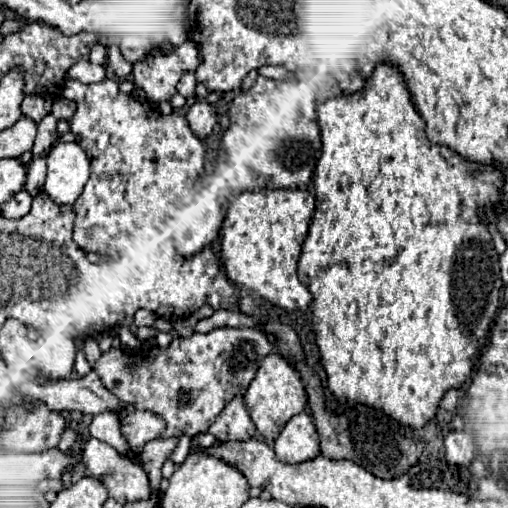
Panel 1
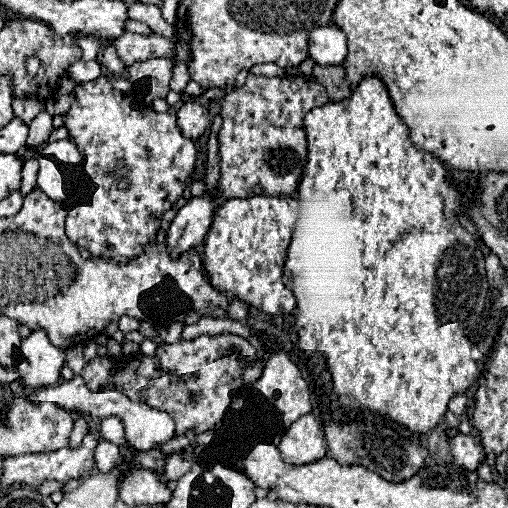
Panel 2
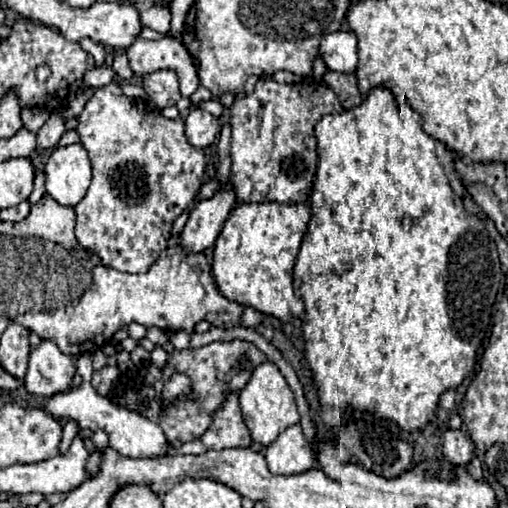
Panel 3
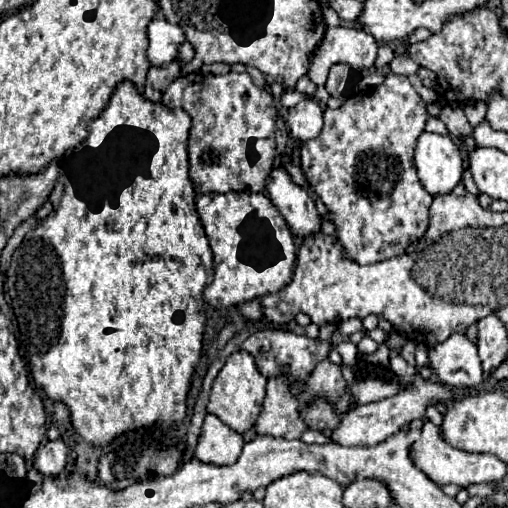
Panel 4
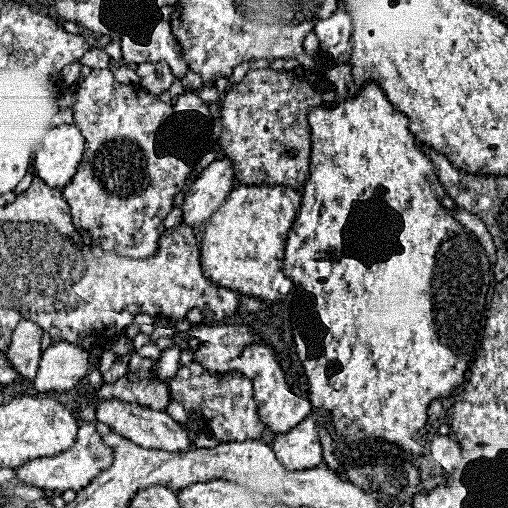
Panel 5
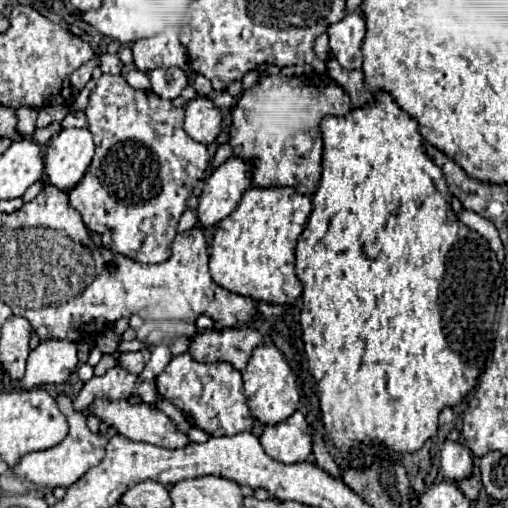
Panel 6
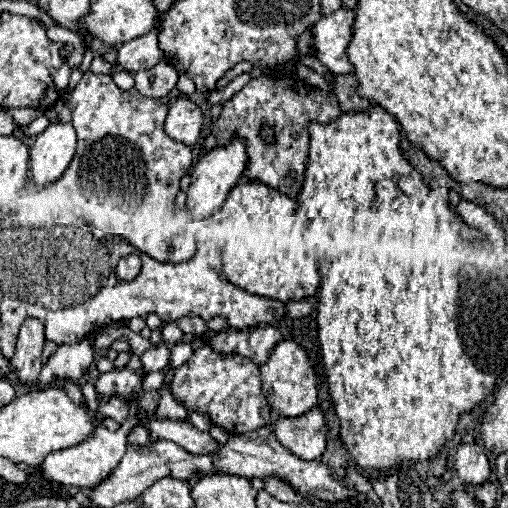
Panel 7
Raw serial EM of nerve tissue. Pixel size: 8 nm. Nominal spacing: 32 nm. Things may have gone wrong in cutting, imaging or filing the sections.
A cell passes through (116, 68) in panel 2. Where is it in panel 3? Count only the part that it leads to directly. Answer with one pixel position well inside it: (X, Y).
(121, 66)

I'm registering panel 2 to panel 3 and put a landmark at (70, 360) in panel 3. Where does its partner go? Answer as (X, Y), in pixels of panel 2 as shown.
(60, 353)

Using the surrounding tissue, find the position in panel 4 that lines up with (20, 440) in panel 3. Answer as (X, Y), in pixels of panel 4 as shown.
(486, 431)

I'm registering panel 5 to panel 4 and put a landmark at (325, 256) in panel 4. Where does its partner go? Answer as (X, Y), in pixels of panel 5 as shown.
(171, 251)

